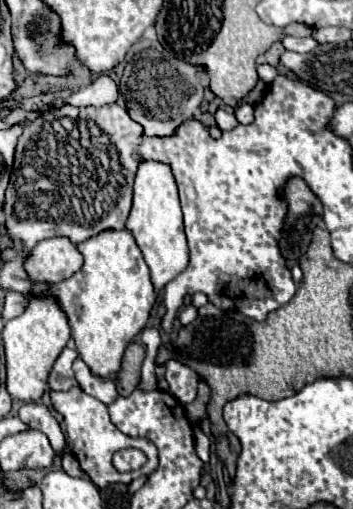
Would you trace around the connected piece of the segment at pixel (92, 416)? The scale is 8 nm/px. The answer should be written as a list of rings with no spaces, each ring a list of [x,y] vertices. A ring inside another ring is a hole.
[[[79,386],[67,390],[67,392],[55,392],[51,390],[51,404],[53,408],[63,416],[65,422],[65,434],[69,438],[69,448],[75,454],[75,458],[81,464],[81,470],[97,484],[97,486],[107,486],[107,484],[129,484],[131,480],[139,478],[139,476],[147,476],[157,468],[157,448],[153,442],[145,440],[145,438],[131,438],[127,434],[123,434],[121,430],[117,430],[117,426],[113,426],[111,418],[109,418],[109,410],[103,402],[87,396]],[[127,448],[137,448],[147,456],[147,462],[133,472],[119,472],[113,466],[113,454],[117,454],[119,450],[127,450]]]

